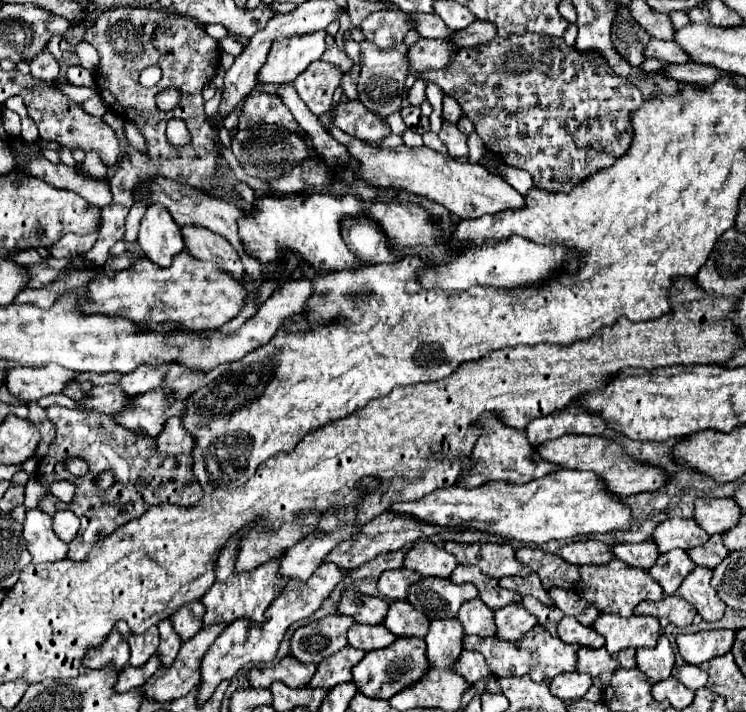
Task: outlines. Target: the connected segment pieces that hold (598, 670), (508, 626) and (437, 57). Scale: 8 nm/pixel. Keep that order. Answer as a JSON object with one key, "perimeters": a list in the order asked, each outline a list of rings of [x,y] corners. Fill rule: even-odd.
{"perimeters":[[[[581,646],[577,656],[577,670],[591,674],[597,688],[607,688],[617,668],[635,668],[635,648],[625,648],[623,652],[609,654],[605,648]]],[[[509,604],[505,608],[495,610],[495,626],[497,638],[503,640],[519,640],[537,624],[535,616],[531,616],[523,604]]],[[[419,38],[407,52],[407,60],[413,70],[423,72],[425,68],[443,68],[449,64],[451,54],[457,52],[455,46],[447,44],[445,40],[431,40],[431,38]]]]}

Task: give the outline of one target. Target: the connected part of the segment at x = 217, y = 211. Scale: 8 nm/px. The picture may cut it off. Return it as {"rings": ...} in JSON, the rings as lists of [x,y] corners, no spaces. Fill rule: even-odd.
{"rings":[[[151,176],[151,178],[143,180],[143,182],[137,186],[137,190],[133,192],[133,200],[135,200],[135,202],[141,202],[141,200],[143,200],[147,206],[149,206],[149,204],[155,204],[155,202],[161,204],[163,208],[169,210],[169,214],[173,216],[173,220],[175,220],[179,226],[189,226],[189,224],[193,224],[193,226],[205,226],[205,228],[209,228],[211,232],[225,236],[225,238],[231,242],[231,246],[239,252],[239,256],[241,256],[241,260],[243,260],[243,264],[245,264],[245,272],[247,272],[249,276],[253,276],[253,278],[267,276],[267,274],[271,274],[271,272],[277,272],[277,270],[285,268],[285,262],[281,262],[281,264],[259,264],[257,260],[251,260],[251,256],[247,256],[247,254],[243,252],[239,234],[237,234],[237,216],[241,214],[241,210],[239,210],[235,204],[227,202],[227,200],[221,200],[221,198],[217,198],[217,196],[207,194],[205,190],[193,188],[193,186],[189,186],[189,184],[181,184],[181,182],[177,182],[177,180],[167,180],[167,178],[163,178],[163,176]]]}

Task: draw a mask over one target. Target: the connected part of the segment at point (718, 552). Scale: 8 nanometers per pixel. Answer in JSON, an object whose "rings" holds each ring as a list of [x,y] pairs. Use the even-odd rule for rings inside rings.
{"rings":[[[715,534],[715,536],[711,536],[707,540],[707,544],[687,550],[687,554],[697,566],[715,568],[715,566],[719,566],[723,562],[723,558],[729,554],[729,550],[723,546],[723,538],[719,534]]]}

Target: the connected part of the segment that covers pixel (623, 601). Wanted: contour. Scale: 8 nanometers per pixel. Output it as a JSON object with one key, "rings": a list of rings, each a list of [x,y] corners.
{"rings":[[[613,558],[609,564],[603,566],[579,566],[579,584],[575,586],[575,592],[587,600],[591,606],[595,604],[595,608],[603,614],[619,614],[619,616],[631,616],[635,606],[643,600],[661,600],[663,588],[659,588],[659,584],[649,576],[647,570],[641,568],[633,568],[629,564],[623,564],[621,560]]]}

